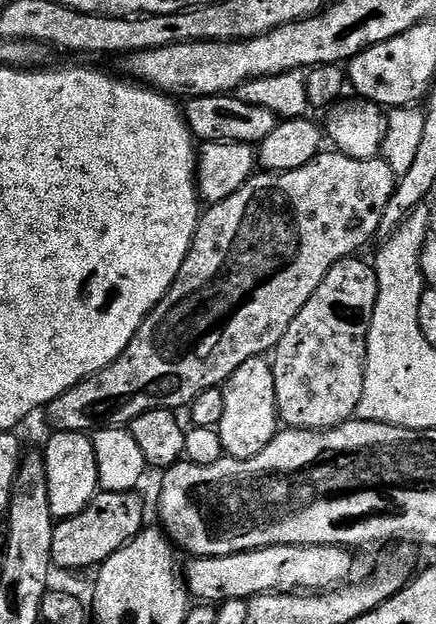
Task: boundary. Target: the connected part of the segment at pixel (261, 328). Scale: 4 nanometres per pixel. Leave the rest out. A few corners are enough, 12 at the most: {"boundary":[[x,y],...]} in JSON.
{"boundary":[[379,157],[256,172],[52,430],[179,411],[378,234]]}

